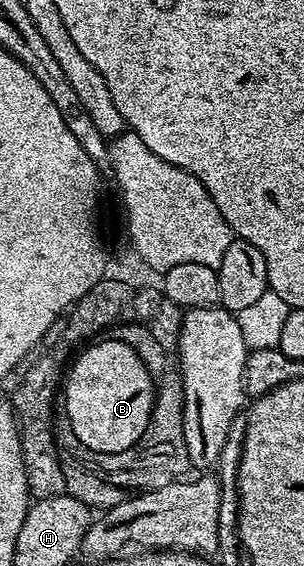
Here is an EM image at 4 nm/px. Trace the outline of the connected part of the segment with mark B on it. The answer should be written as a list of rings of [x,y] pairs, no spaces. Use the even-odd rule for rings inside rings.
[[[116,340],[95,342],[95,346],[87,345],[83,354],[73,359],[65,375],[70,381],[70,419],[78,429],[78,440],[92,452],[124,452],[140,440],[149,423],[156,378],[128,344]]]

